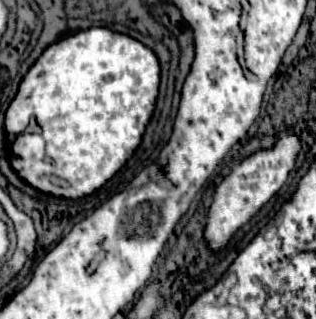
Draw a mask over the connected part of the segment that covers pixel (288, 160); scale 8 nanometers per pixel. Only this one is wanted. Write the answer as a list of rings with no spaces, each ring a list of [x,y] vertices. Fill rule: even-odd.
[[[285,135],[275,143],[273,149],[259,151],[247,157],[221,181],[209,209],[209,223],[205,227],[205,239],[211,249],[225,247],[231,235],[281,189],[289,171],[295,167],[297,151],[299,151],[299,139],[295,135]]]

